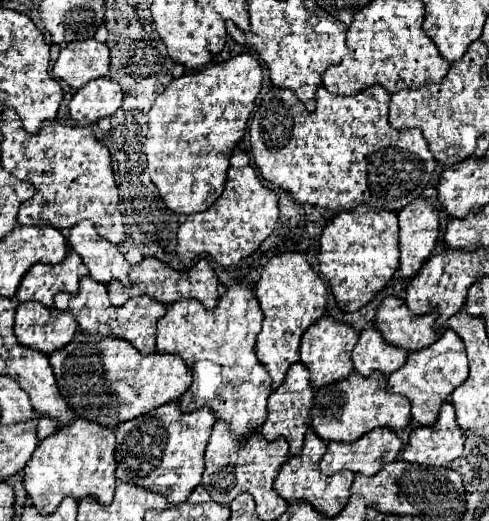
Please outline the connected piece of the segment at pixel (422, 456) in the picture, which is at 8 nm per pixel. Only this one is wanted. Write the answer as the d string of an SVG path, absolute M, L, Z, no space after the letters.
M443 403L439 419L433 427L417 427L411 431L411 439L407 447L403 449L403 461L407 463L419 463L419 465L449 465L463 453L463 431L459 431L459 425L455 421L455 409L451 403Z

